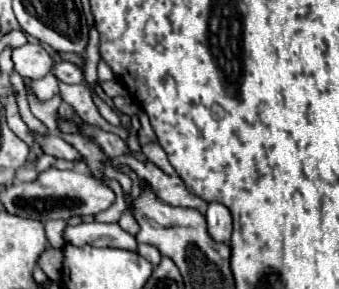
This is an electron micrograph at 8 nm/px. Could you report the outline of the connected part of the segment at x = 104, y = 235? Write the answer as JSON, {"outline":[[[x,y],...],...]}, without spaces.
{"outline":[[[81,223],[77,227],[67,225],[63,229],[65,243],[71,245],[93,245],[93,247],[119,247],[137,251],[137,241],[133,235],[125,233],[117,223]]]}

